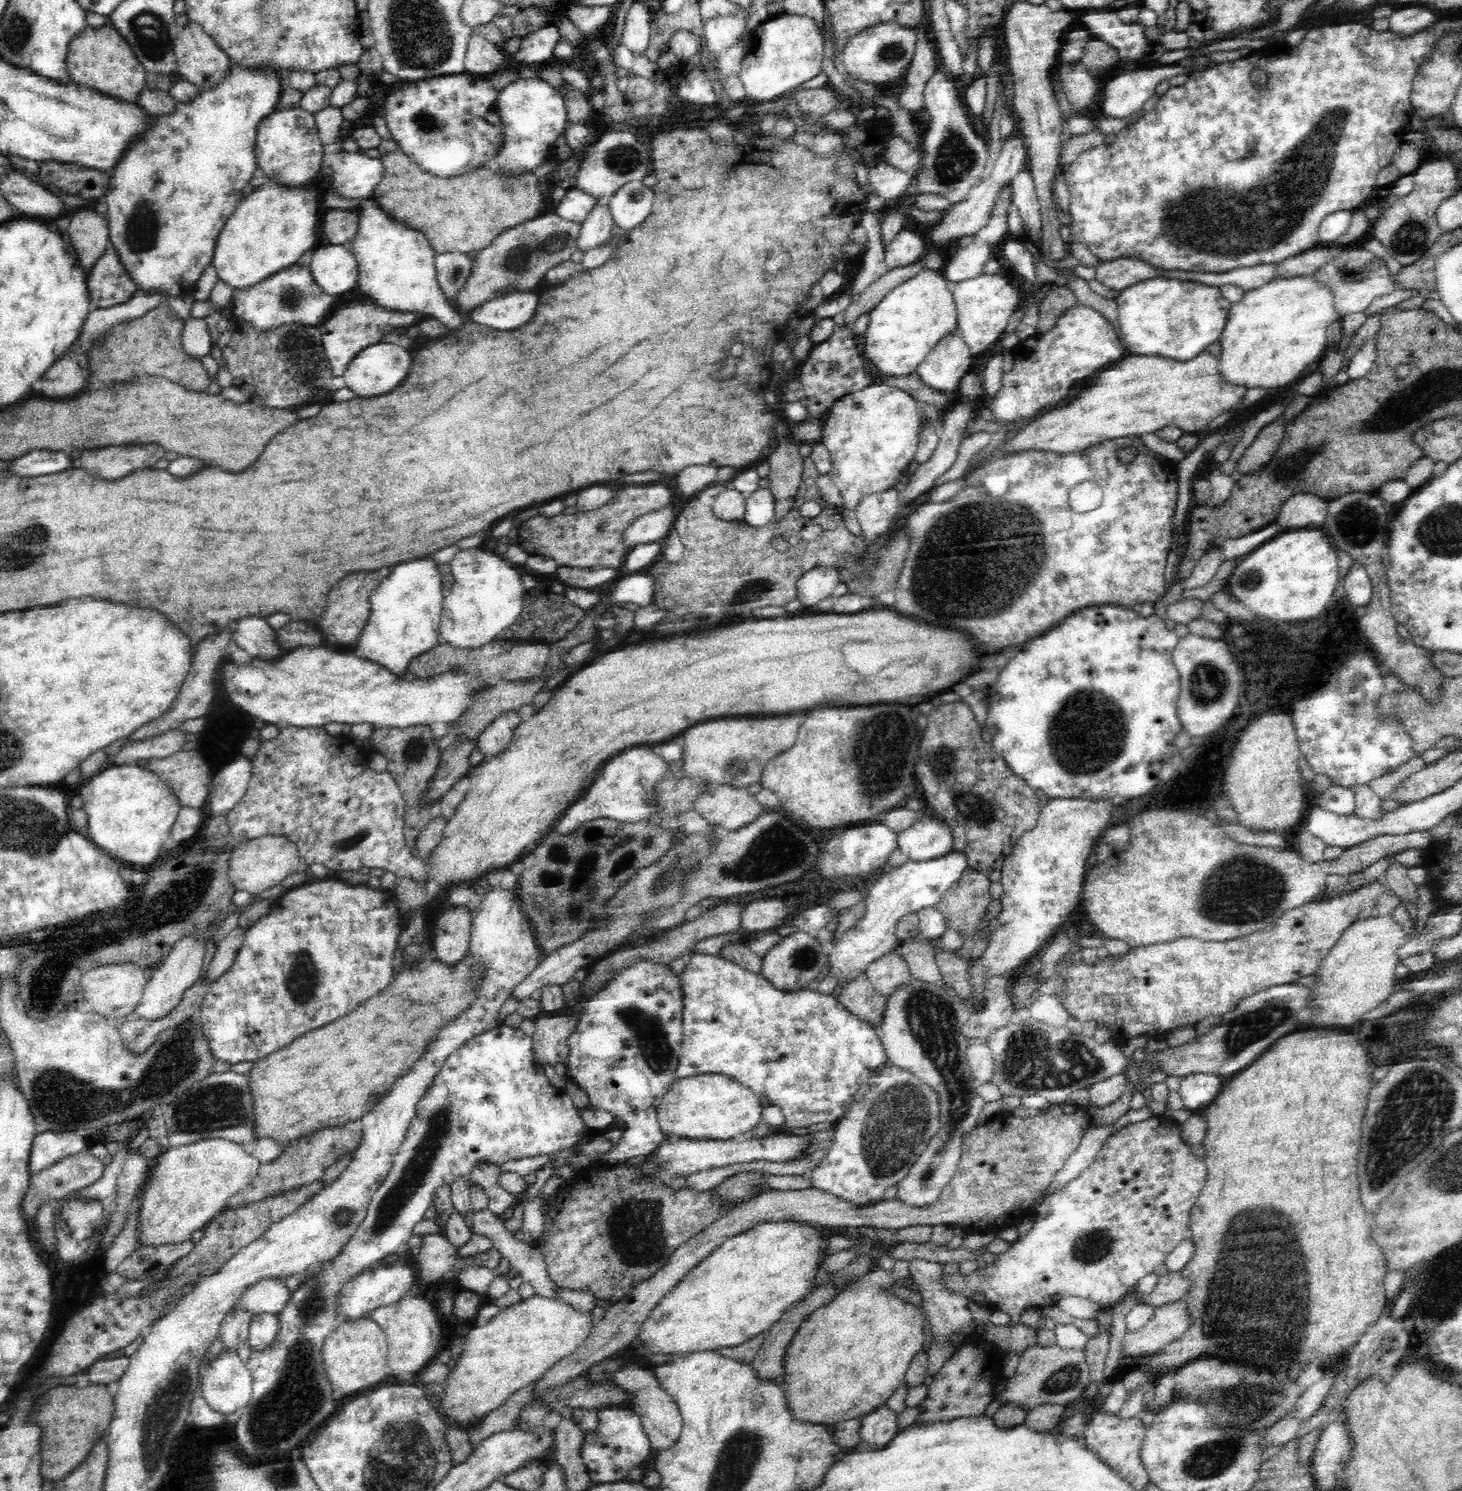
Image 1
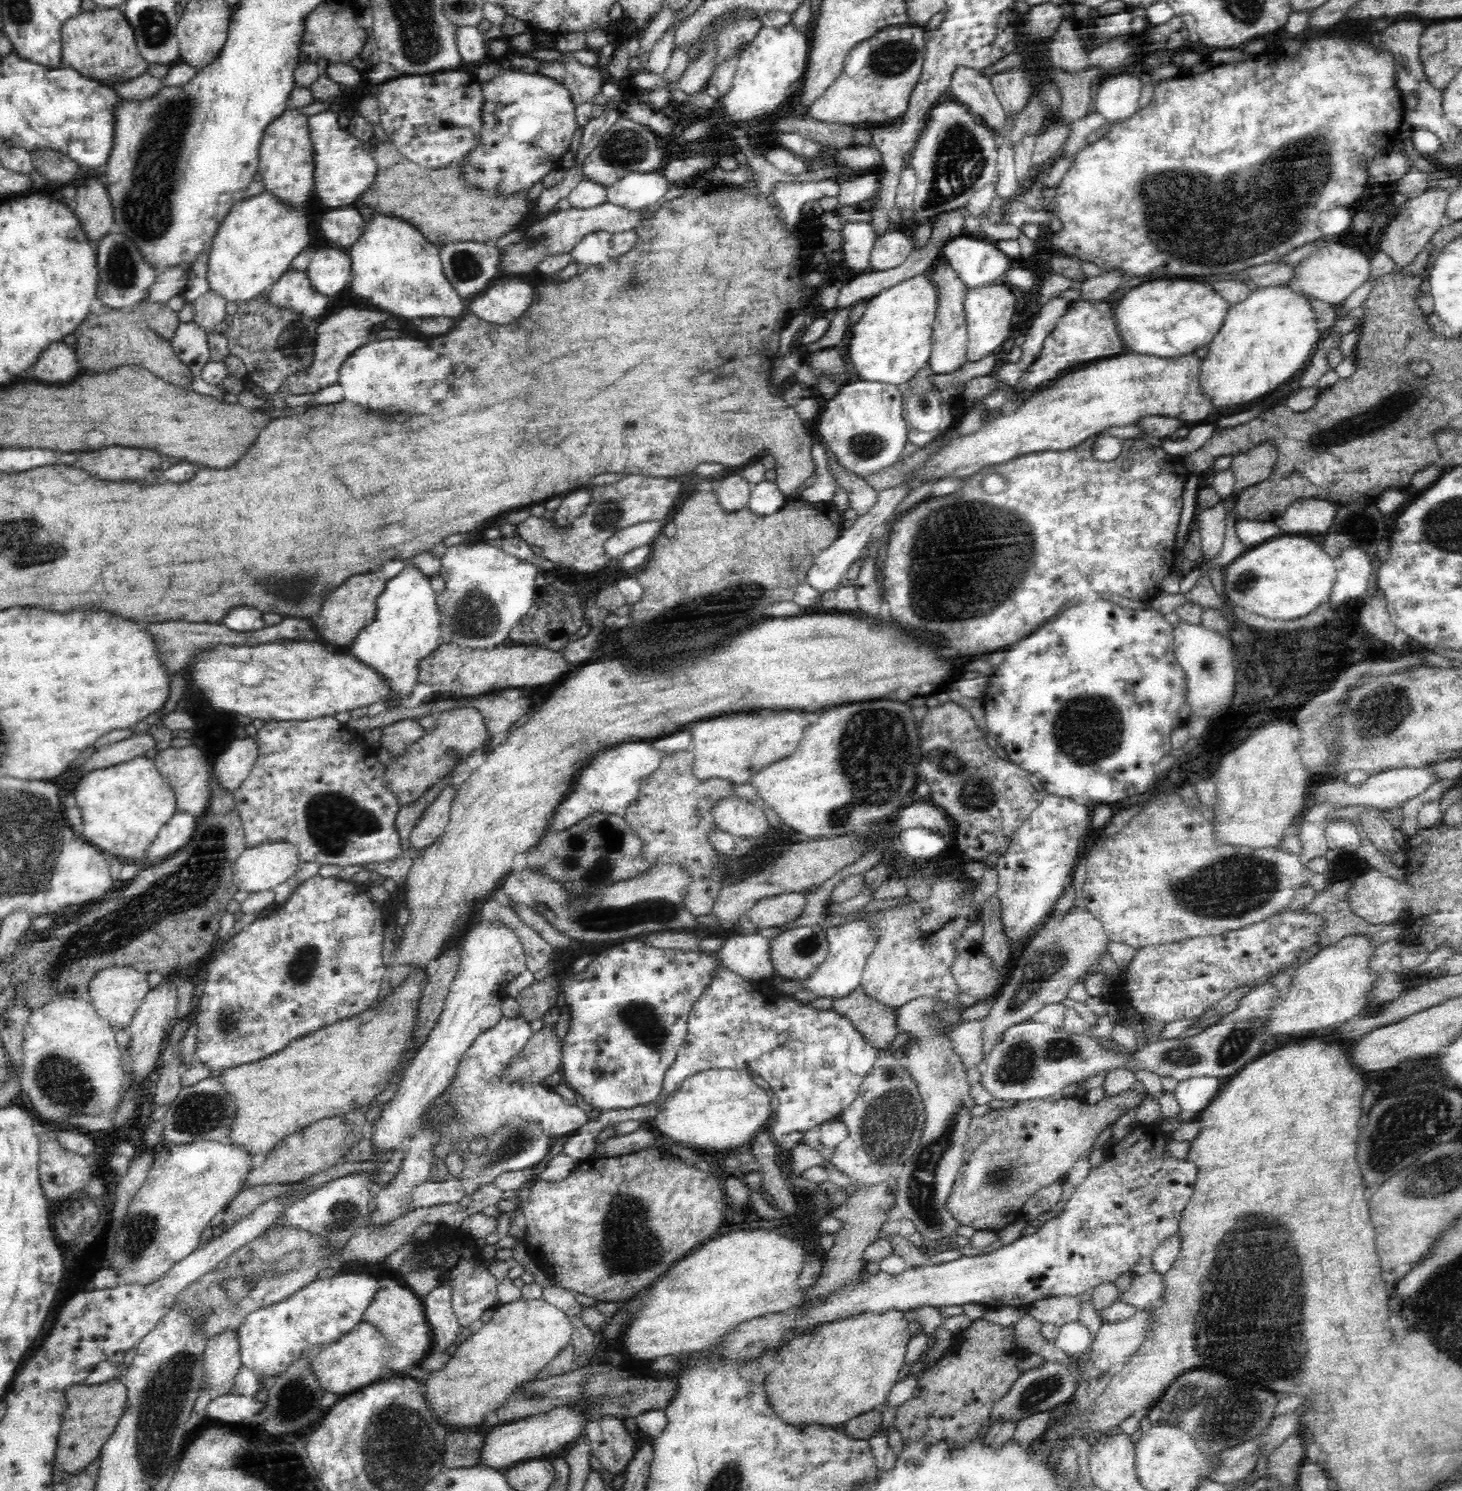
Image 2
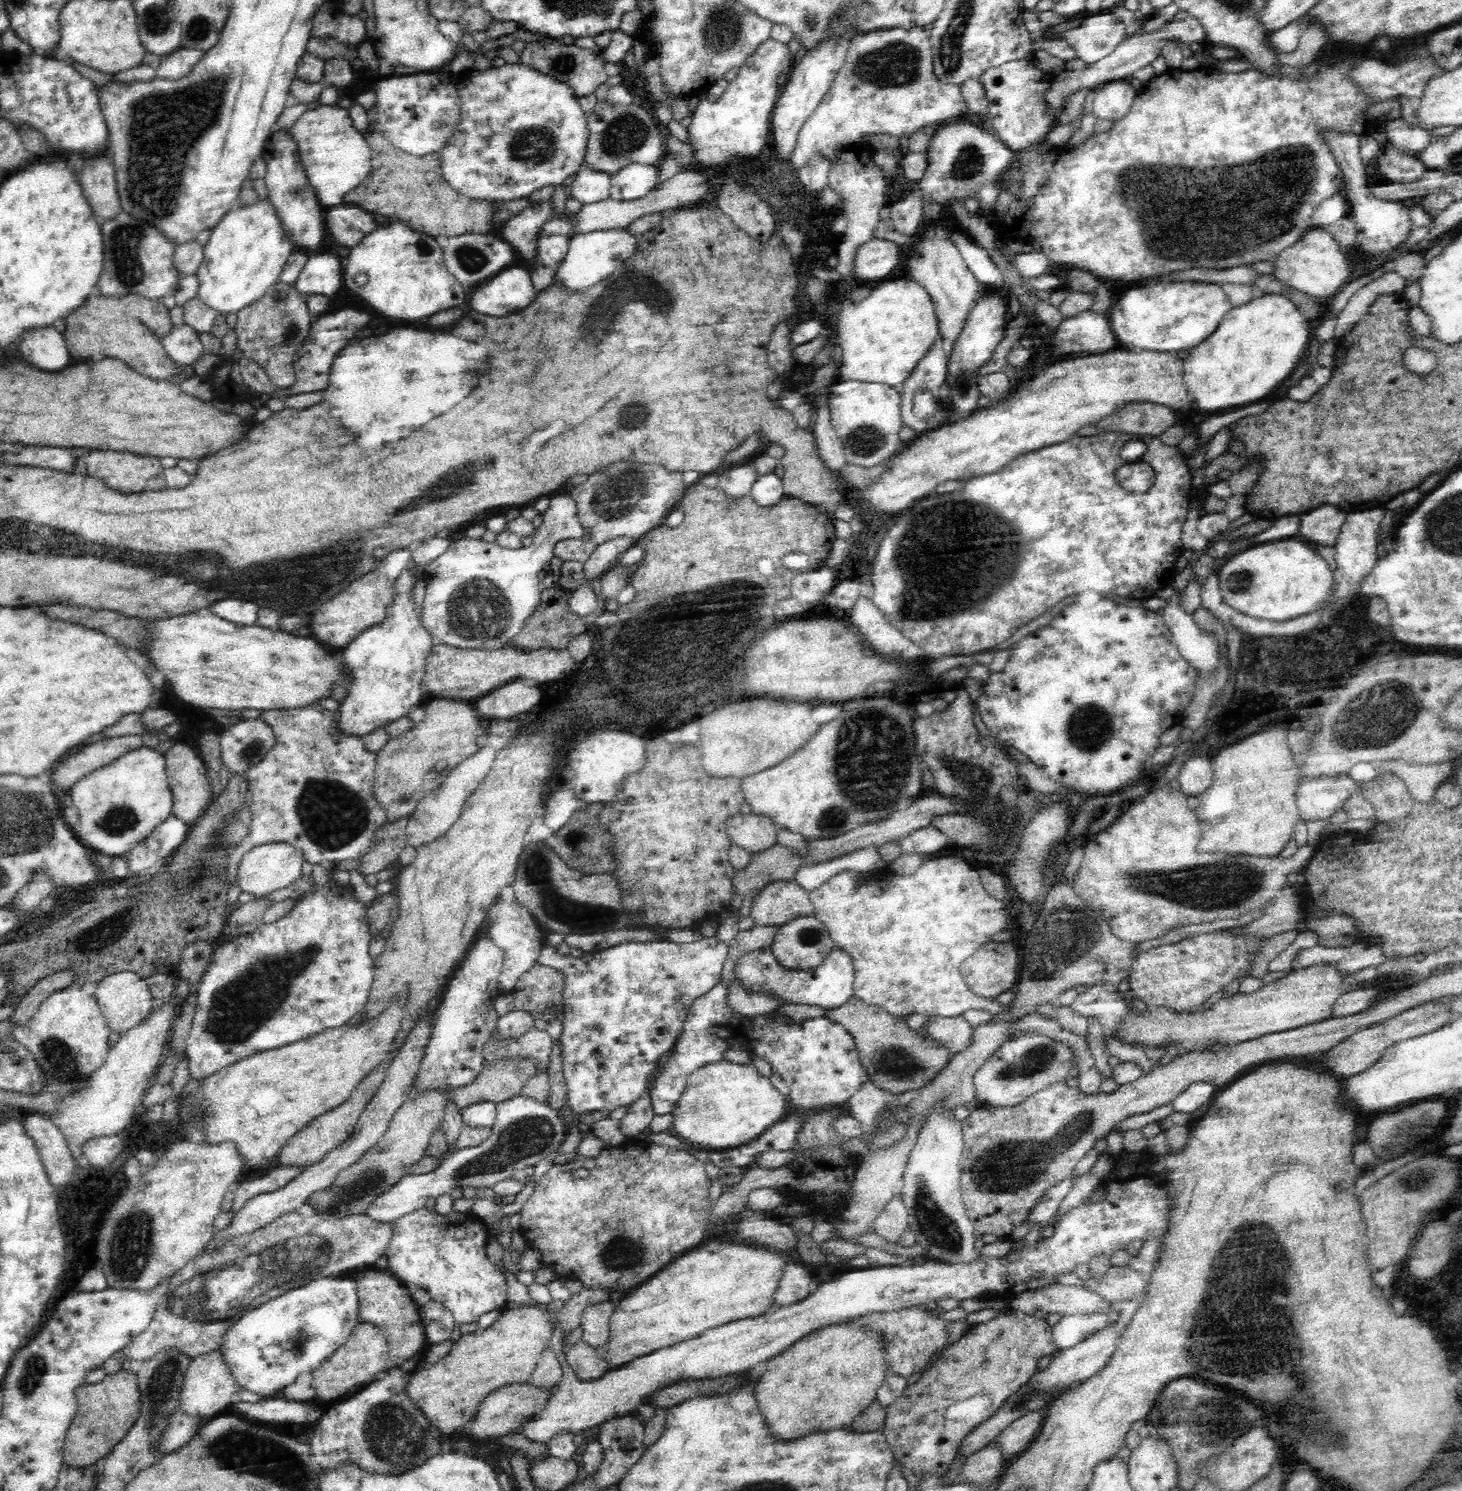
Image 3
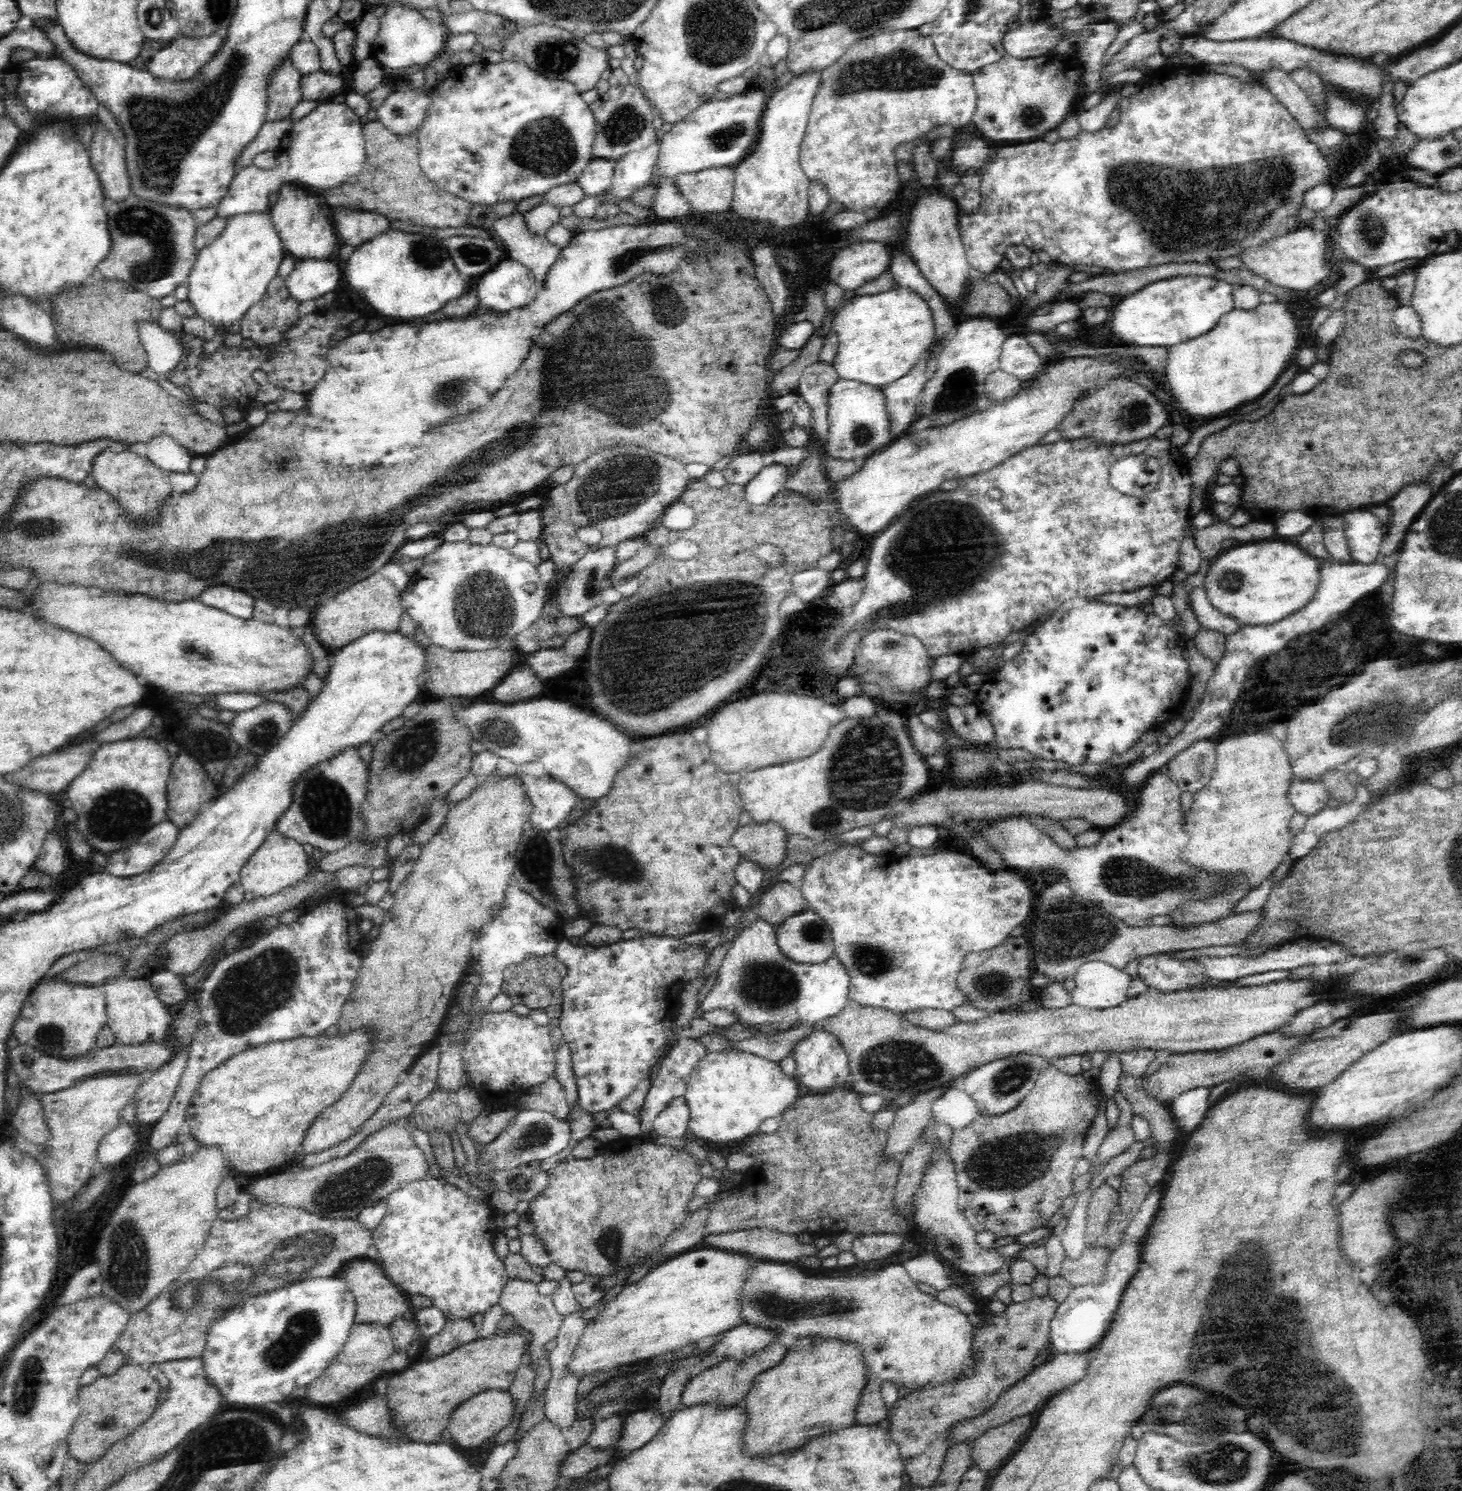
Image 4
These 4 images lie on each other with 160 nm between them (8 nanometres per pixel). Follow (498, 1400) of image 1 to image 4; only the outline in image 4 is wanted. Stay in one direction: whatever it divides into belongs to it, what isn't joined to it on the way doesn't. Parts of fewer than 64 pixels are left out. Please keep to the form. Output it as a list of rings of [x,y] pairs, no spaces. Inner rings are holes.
[[[518,1331],[494,1333],[488,1338],[478,1338],[470,1343],[461,1344],[454,1351],[436,1357],[436,1360],[416,1362],[408,1370],[401,1371],[402,1374],[390,1376],[390,1384],[388,1384],[388,1390],[386,1390],[388,1408],[394,1410],[396,1422],[408,1426],[408,1430],[404,1430],[406,1434],[402,1430],[399,1434],[404,1435],[407,1440],[424,1444],[440,1441],[443,1437],[440,1428],[444,1428],[444,1420],[448,1420],[449,1414],[458,1404],[476,1396],[476,1393],[490,1389],[504,1391],[512,1384],[516,1370],[522,1364],[522,1354],[527,1347],[526,1337],[522,1337],[522,1333],[518,1333]]]

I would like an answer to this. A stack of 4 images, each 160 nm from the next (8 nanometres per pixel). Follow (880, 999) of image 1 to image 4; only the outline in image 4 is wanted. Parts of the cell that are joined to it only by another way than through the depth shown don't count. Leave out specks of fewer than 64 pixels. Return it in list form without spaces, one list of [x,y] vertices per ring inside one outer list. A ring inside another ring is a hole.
[[[1310,976],[1305,979],[1293,977],[1266,985],[1241,988],[1235,986],[1226,988],[1212,983],[1206,989],[1182,990],[1182,992],[1148,989],[1137,997],[1124,1000],[1116,1008],[1106,1008],[1106,1010],[1082,1008],[1074,1003],[1054,1009],[1043,1006],[1028,1013],[994,1012],[980,1022],[974,1022],[974,1024],[954,1022],[944,1029],[916,1027],[904,1020],[902,1016],[884,1008],[862,1007],[849,1000],[840,1014],[827,1019],[821,1026],[824,1032],[836,1038],[842,1051],[846,1053],[846,1059],[849,1060],[847,1082],[852,1091],[861,1095],[878,1094],[886,1101],[893,1101],[898,1097],[911,1100],[921,1092],[942,1087],[954,1080],[959,1083],[962,1076],[966,1076],[977,1066],[1002,1060],[1006,1056],[1032,1055],[1054,1060],[1071,1054],[1082,1055],[1100,1050],[1119,1054],[1136,1048],[1170,1050],[1176,1054],[1221,1051],[1282,1028],[1298,1014],[1296,1003],[1318,992],[1318,983]]]

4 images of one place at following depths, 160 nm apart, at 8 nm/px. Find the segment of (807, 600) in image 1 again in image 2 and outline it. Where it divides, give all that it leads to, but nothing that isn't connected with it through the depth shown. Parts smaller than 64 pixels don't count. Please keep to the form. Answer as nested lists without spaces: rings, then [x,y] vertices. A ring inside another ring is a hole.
[[[893,487],[878,492],[878,503],[870,509],[870,512],[858,516],[852,527],[844,529],[841,536],[834,540],[830,547],[816,556],[812,568],[808,568],[808,572],[806,572],[806,583],[822,593],[828,592],[828,590],[836,590],[841,585],[841,580],[847,574],[851,564],[854,564],[863,555],[863,550],[869,543],[869,539],[879,528],[892,519],[894,511],[906,498],[909,491],[904,490],[904,487]]]

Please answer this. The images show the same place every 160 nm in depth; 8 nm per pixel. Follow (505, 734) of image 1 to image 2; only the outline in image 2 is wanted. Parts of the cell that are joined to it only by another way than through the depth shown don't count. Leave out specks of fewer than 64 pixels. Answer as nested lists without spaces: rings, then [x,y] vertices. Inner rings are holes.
[[[495,692],[475,698],[468,706],[476,707],[484,717],[488,739],[498,732],[508,732],[528,718],[535,706],[521,692]]]

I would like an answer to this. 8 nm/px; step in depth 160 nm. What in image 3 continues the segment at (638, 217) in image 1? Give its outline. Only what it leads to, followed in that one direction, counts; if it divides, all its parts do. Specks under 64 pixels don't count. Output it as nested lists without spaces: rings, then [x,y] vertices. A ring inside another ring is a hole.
[[[630,164],[622,166],[611,177],[609,198],[619,201],[644,198],[660,185],[659,171],[660,166],[656,165]]]

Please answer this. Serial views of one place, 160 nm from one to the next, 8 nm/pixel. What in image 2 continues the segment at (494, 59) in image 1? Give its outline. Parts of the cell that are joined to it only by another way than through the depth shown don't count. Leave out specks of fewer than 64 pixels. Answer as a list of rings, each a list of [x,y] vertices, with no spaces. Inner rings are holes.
[[[476,26],[457,28],[456,39],[464,67],[484,65],[490,55],[489,43],[483,38],[483,31]]]

